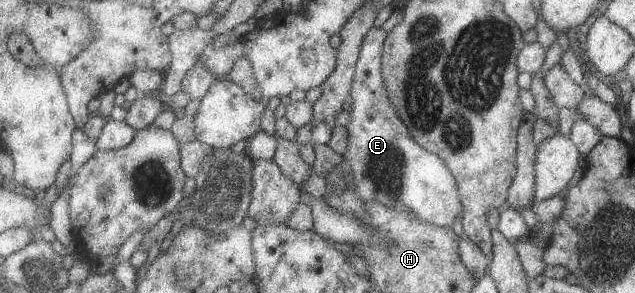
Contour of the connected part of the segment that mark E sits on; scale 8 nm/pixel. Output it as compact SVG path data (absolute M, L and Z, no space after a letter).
M381 26L371 27L362 36L348 108L351 120L346 125L350 141L343 156L352 168L354 183L364 201L380 202L390 212L395 204L401 203L418 219L438 227L450 228L462 212L455 179L438 156L427 152L413 139L392 105L382 76L381 58L385 40L386 33Z

